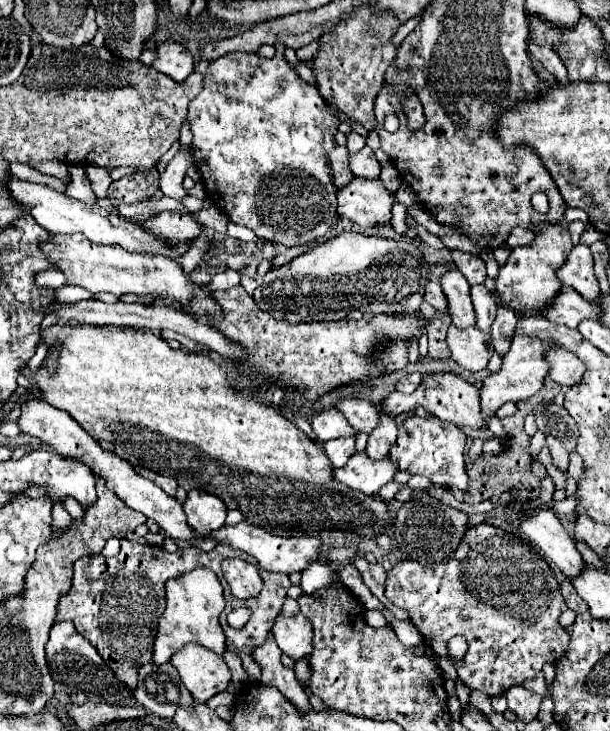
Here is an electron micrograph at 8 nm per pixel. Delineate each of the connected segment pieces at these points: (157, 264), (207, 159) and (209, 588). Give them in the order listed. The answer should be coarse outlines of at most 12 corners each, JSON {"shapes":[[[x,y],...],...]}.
{"shapes":[[[85,235],[41,249],[69,285],[163,297],[195,319],[221,307],[169,257]],[[277,45],[189,103],[209,201],[269,243],[337,223],[339,119]],[[211,569],[165,583],[153,663],[185,643],[223,655],[223,587]]]}

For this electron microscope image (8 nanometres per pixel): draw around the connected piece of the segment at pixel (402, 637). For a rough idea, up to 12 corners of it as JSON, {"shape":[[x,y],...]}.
{"shape":[[383,611],[398,639],[407,646],[424,644],[424,637],[410,621],[396,621]]}

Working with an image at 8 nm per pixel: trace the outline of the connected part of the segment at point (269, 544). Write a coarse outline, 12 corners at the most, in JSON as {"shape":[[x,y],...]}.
{"shape":[[247,521],[205,537],[275,573],[303,571],[317,537],[279,537]]}

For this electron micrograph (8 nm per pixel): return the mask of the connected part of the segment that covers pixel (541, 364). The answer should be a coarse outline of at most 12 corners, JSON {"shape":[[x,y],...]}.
{"shape":[[517,335],[481,387],[483,429],[507,401],[533,397],[551,343]]}

